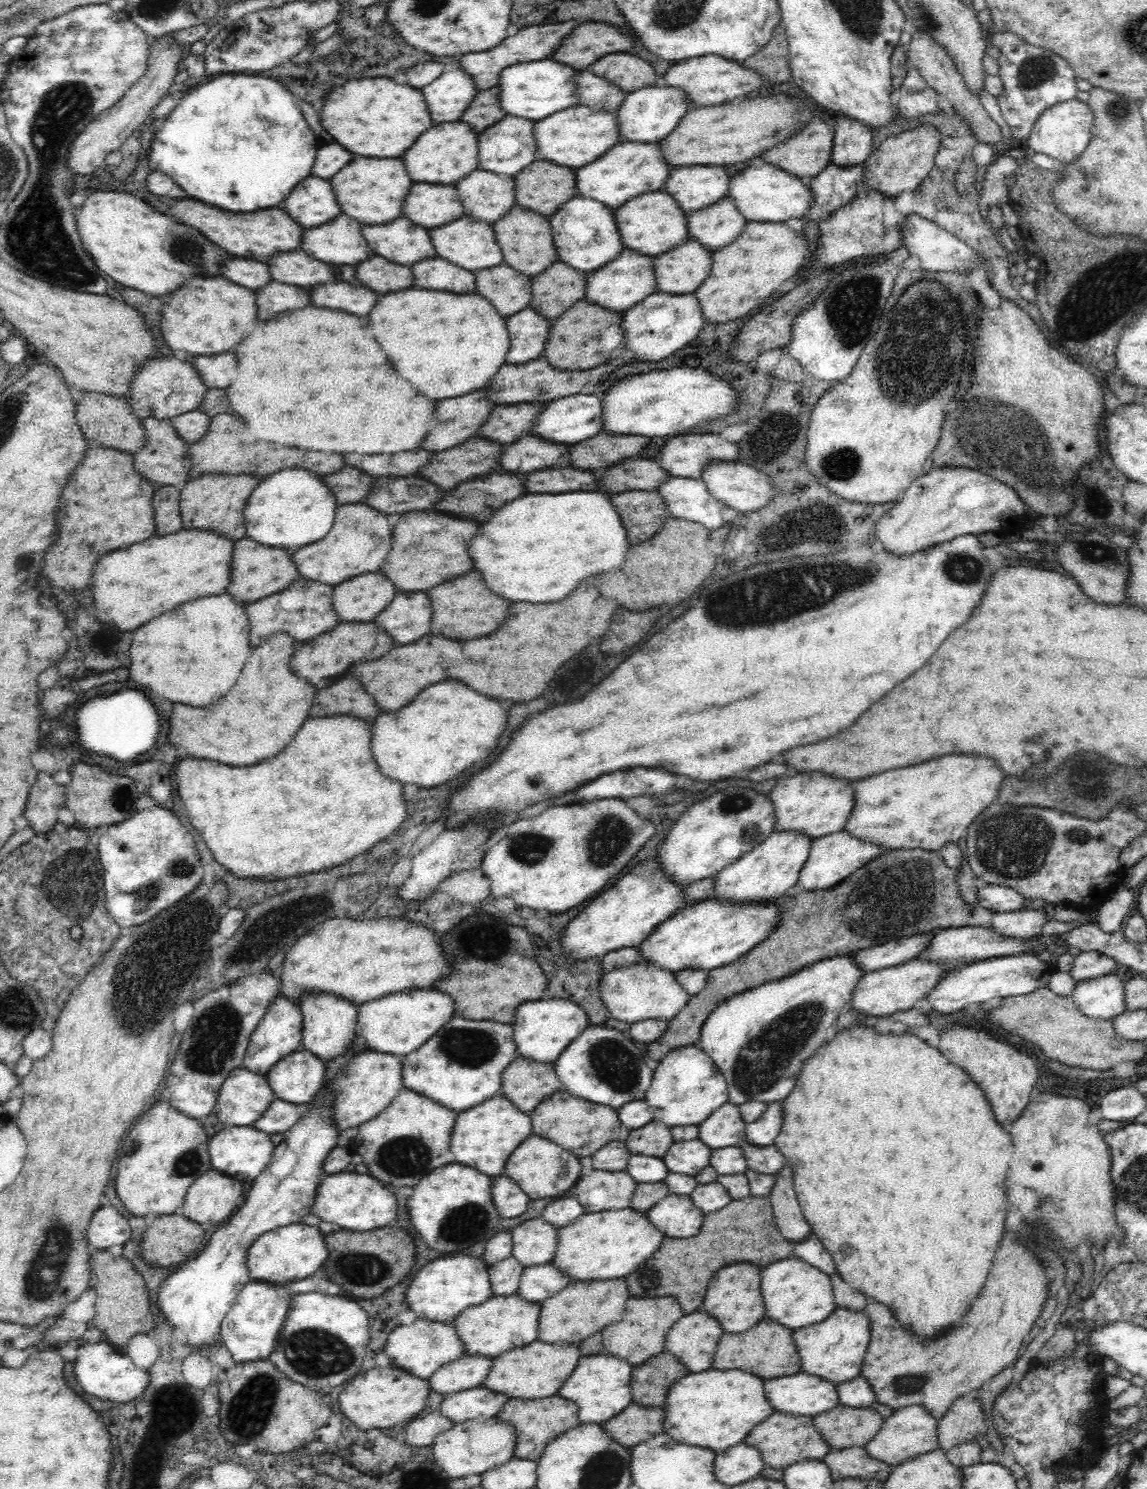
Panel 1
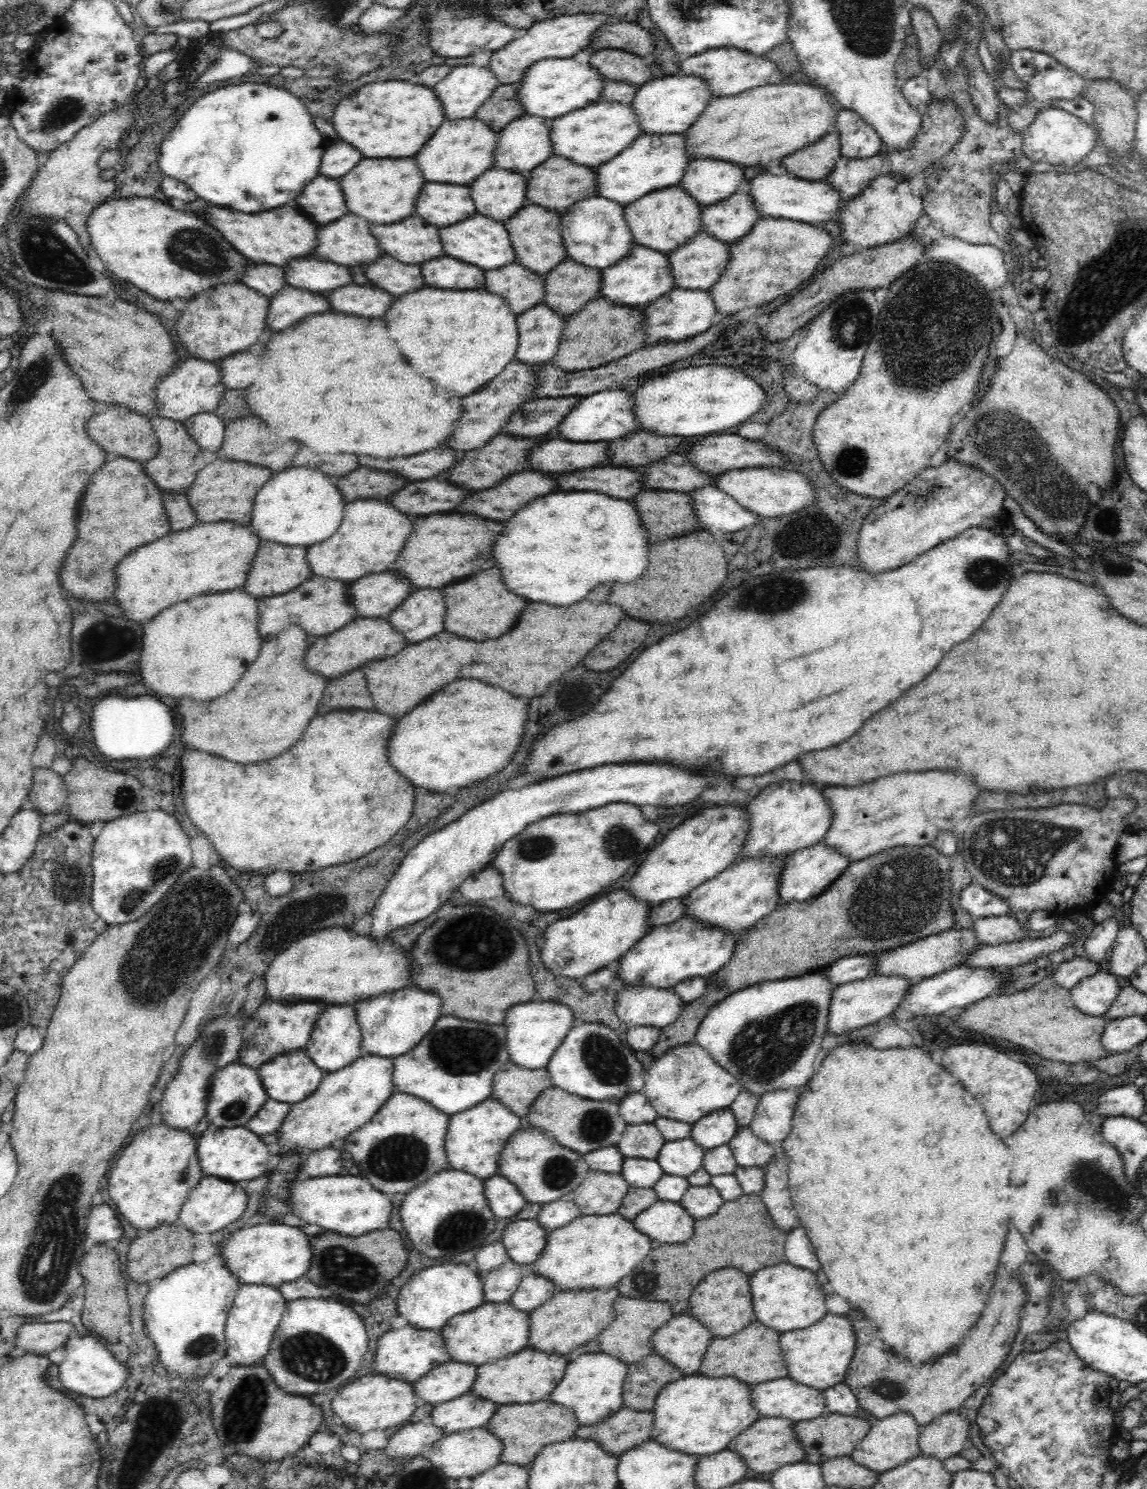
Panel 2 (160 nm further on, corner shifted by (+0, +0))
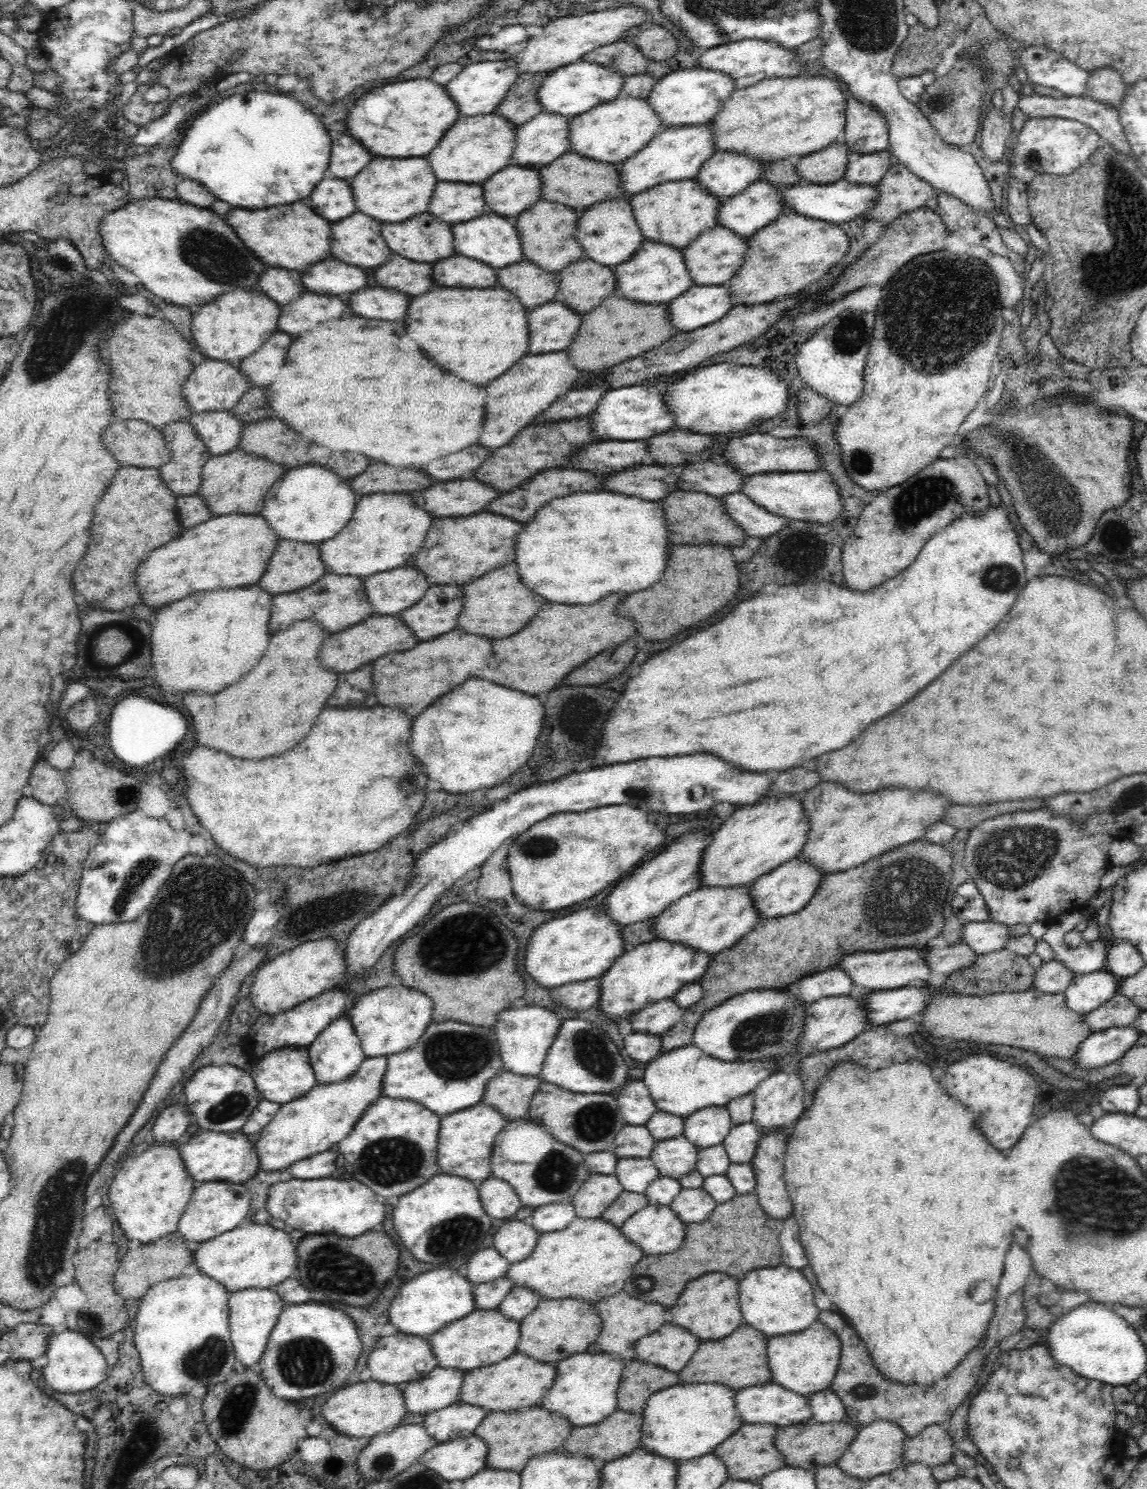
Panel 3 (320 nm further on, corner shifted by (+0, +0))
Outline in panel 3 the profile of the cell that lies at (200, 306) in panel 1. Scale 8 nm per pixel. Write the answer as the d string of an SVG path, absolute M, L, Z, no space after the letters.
M254 286L250 290L222 294L215 301L202 305L198 314L193 316L191 329L201 354L238 366L242 359L254 354L278 330L280 313L280 305Z

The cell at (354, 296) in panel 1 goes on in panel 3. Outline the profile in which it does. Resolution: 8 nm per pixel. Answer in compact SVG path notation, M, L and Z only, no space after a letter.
M360 290L350 296L350 308L352 312L364 316L364 318L376 318L376 320L404 320L408 312L408 296L396 292L396 290Z

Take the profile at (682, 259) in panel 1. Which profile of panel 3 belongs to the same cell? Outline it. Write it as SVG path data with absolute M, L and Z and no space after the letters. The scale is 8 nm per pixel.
M716 225L698 235L683 251L691 282L696 286L718 286L729 281L743 266L747 252L747 238L732 232L729 228Z

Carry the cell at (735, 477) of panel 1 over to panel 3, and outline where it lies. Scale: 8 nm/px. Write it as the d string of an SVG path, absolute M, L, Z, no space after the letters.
M821 468L817 471L797 473L784 471L783 473L755 474L745 480L743 493L758 506L763 506L766 511L784 516L790 521L834 526L834 522L840 520L844 512L835 480L832 480L831 474Z

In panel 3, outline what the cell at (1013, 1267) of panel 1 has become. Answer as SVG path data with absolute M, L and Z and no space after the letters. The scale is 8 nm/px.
M834 1309L822 1310L819 1311L816 1321L828 1327L840 1341L840 1358L829 1388L838 1395L844 1410L854 1422L863 1426L876 1421L896 1423L904 1431L905 1438L914 1438L928 1425L945 1425L953 1412L964 1402L968 1392L974 1388L984 1366L984 1358L976 1348L964 1358L964 1362L956 1366L956 1370L952 1370L952 1374L938 1382L922 1386L892 1383L876 1371L864 1343L860 1341L856 1331L844 1321L842 1315L834 1312Z

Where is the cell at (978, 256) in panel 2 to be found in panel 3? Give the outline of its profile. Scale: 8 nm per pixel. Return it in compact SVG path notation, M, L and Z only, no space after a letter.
M994 255L982 261L995 274L1001 306L1014 312L1022 304L1025 276L1016 272L1008 257Z

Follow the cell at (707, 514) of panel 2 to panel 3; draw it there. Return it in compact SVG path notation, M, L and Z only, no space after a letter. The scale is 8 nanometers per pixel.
M743 492L727 494L721 497L721 500L732 521L736 521L736 525L744 529L748 538L768 538L786 528L788 522L792 522L784 516L766 511Z

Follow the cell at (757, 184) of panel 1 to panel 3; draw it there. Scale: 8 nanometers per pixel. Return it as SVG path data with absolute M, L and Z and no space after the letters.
M845 178L824 185L802 183L784 188L785 205L789 212L841 225L842 223L866 216L880 200L879 190L874 184L854 184Z

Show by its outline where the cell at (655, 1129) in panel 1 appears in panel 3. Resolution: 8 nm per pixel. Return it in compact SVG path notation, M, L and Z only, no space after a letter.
M627 1125L616 1134L612 1152L618 1158L646 1158L652 1152L655 1141L645 1126Z

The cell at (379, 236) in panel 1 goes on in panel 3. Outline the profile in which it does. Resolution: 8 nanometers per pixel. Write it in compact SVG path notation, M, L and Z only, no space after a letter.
M420 214L398 224L384 224L382 236L392 252L414 262L436 262L454 256L452 228L430 214Z

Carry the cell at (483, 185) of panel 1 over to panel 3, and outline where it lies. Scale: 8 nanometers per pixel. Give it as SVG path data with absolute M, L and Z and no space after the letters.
M511 164L482 184L489 210L516 216L540 200L542 179L535 168Z

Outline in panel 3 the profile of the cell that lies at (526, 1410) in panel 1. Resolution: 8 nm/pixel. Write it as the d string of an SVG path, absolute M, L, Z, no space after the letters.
M530 1408L530 1410L512 1412L486 1413L484 1422L480 1422L474 1430L476 1437L486 1443L486 1468L496 1471L520 1473L526 1466L528 1459L542 1453L559 1450L572 1432L572 1424L548 1410Z

